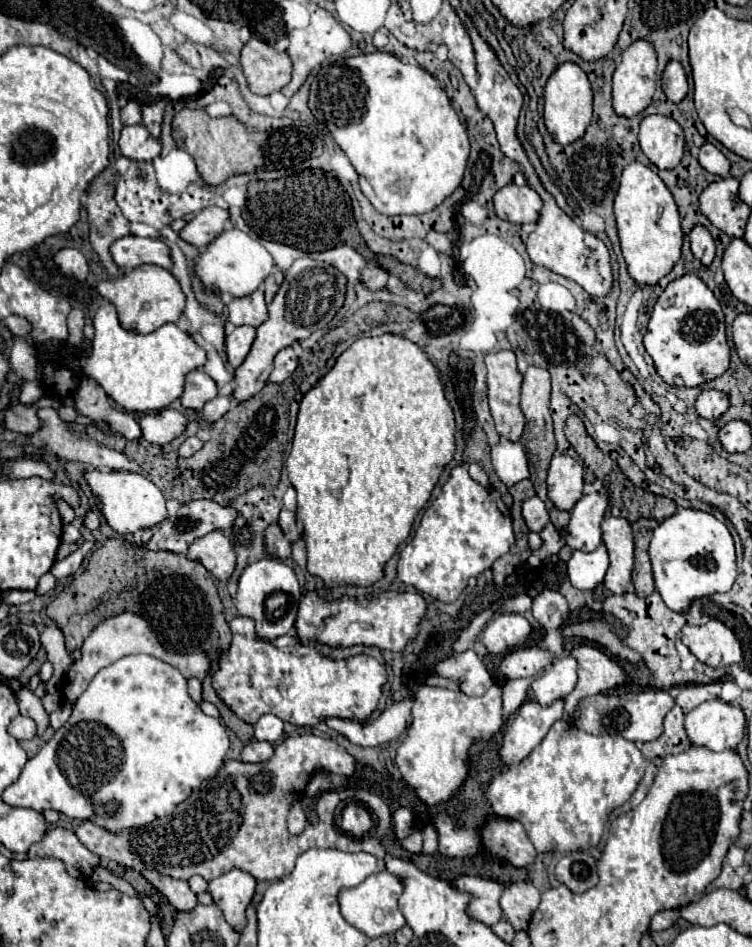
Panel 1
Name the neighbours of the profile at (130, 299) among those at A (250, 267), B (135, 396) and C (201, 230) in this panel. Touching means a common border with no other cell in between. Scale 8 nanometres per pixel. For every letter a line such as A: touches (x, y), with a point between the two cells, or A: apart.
A: apart
B: touches (134, 330)
C: apart

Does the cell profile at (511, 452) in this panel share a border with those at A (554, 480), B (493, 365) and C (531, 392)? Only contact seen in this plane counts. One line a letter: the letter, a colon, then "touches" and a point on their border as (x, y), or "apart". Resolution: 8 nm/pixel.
A: apart
B: touches (510, 440)
C: touches (527, 458)

